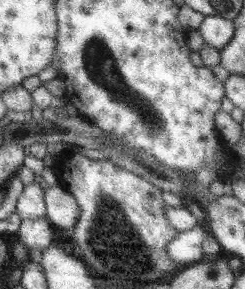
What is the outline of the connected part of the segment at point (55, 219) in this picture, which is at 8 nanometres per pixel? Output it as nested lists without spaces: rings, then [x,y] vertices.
[[[44,186],[45,218],[55,227],[70,229],[76,223],[78,206],[62,186]]]

